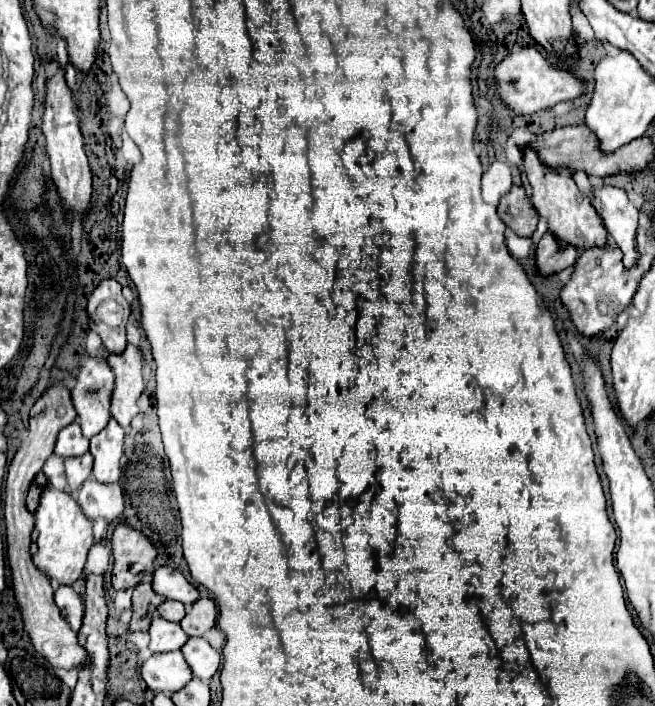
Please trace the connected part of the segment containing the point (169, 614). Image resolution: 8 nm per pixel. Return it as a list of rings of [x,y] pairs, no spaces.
[[[166,600],[158,606],[158,614],[170,622],[180,622],[186,614],[186,606],[182,602],[176,602],[176,600]]]

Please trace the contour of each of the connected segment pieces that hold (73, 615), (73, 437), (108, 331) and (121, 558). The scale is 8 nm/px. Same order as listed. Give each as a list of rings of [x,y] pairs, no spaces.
[[[60,586],[56,590],[56,604],[62,612],[62,616],[70,622],[72,630],[78,632],[82,626],[82,618],[84,618],[84,602],[82,598],[74,592],[72,586]]]
[[[74,420],[70,426],[66,426],[58,434],[58,442],[54,448],[54,454],[68,458],[68,456],[82,456],[88,450],[88,440],[80,432],[80,424]]]
[[[114,278],[102,280],[88,298],[90,328],[98,332],[108,352],[122,352],[127,345],[126,323],[130,304],[122,296],[122,284]]]
[[[118,524],[114,530],[112,556],[114,556],[114,568],[112,568],[114,590],[130,590],[154,572],[152,562],[156,558],[156,548],[152,546],[152,542],[142,532],[136,532],[136,530],[128,528],[126,524]]]

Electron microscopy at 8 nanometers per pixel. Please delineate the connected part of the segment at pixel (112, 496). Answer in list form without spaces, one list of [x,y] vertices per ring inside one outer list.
[[[88,478],[78,490],[76,502],[80,504],[86,518],[104,518],[106,522],[116,522],[124,514],[124,496],[118,484],[100,484]]]

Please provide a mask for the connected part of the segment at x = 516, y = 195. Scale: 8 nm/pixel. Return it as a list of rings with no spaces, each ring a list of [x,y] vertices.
[[[512,186],[512,190],[504,198],[500,198],[498,216],[508,228],[512,228],[522,238],[532,238],[538,224],[538,214],[526,198],[522,186]]]

